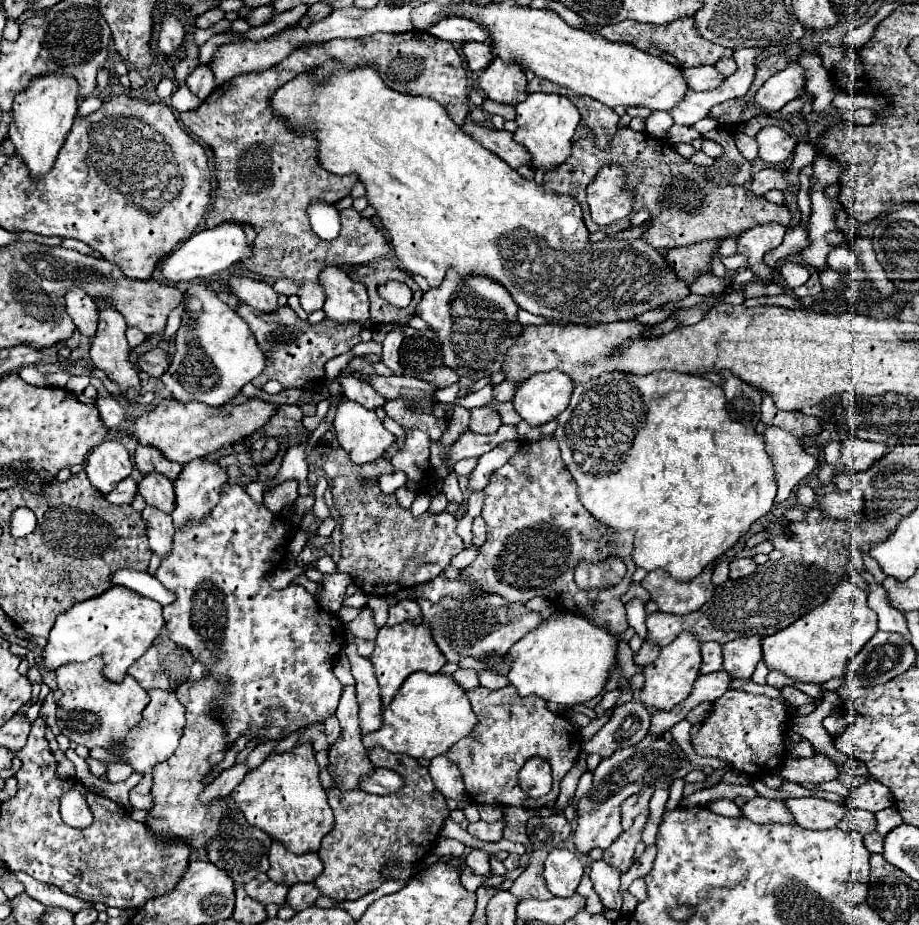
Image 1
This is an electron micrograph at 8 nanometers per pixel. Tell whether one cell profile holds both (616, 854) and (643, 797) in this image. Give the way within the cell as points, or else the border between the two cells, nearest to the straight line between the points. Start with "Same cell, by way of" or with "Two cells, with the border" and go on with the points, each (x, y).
Two cells, with the border (624, 830), (629, 830), (633, 826), (634, 820), (638, 815), (648, 814)

